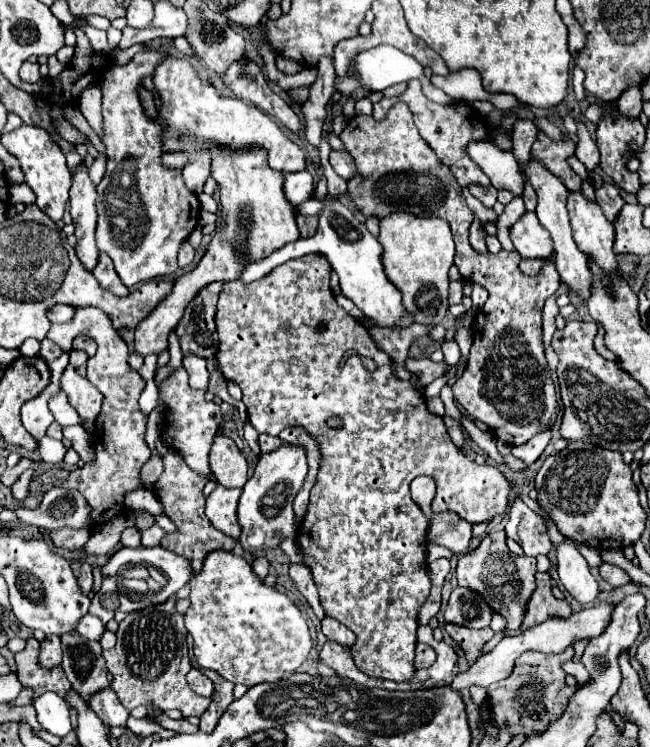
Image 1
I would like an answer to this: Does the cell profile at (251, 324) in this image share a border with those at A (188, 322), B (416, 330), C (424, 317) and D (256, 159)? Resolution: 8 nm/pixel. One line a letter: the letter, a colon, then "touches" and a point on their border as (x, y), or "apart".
A: touches (217, 336)
B: touches (393, 363)
C: apart
D: touches (231, 279)

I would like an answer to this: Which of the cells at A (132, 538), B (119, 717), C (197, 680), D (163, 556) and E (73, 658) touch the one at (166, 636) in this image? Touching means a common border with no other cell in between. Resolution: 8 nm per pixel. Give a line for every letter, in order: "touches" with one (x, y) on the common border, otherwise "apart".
A: apart
B: touches (119, 699)
C: touches (191, 687)
D: touches (151, 605)
E: touches (105, 661)

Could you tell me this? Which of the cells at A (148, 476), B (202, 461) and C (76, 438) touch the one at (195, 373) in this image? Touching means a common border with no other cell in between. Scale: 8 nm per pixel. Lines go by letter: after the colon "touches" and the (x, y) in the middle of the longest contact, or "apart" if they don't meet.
A: apart
B: touches (188, 382)
C: apart

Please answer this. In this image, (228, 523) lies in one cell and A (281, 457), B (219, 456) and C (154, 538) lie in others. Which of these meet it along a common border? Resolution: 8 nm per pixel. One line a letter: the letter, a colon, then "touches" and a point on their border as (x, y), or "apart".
A: touches (236, 515)
B: touches (229, 487)
C: apart

